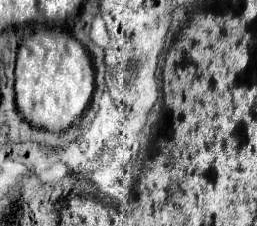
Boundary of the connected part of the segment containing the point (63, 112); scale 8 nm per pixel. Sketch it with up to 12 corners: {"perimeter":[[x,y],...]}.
{"perimeter":[[60,29],[18,49],[24,121],[66,131],[90,105],[94,67]]}

